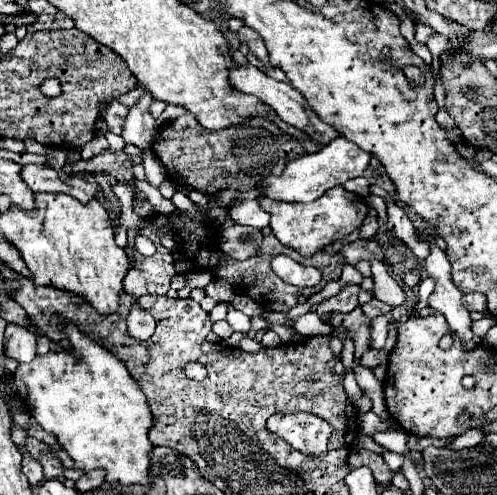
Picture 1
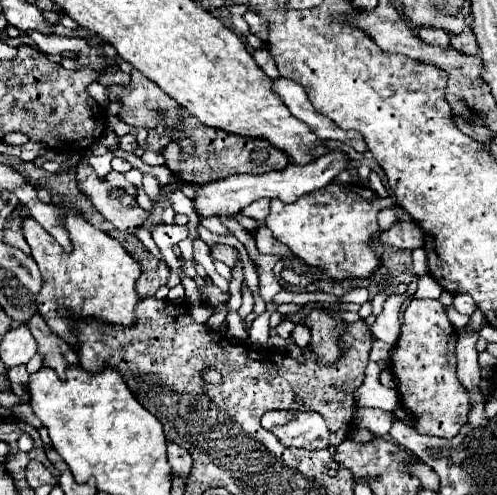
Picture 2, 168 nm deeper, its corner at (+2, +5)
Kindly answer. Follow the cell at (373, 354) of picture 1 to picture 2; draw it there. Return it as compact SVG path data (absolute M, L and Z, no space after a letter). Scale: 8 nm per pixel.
M370 361L366 367L366 379L362 387L356 389L356 405L358 407L378 407L382 411L396 411L398 395L392 387L382 387L378 381L380 367L376 362Z

